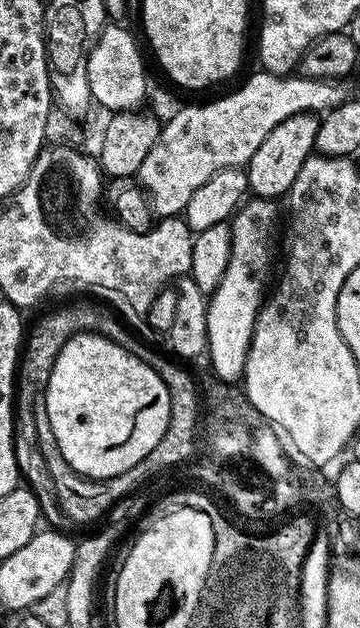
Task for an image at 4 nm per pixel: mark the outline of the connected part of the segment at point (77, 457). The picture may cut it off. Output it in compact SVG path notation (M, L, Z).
M80 332L64 341L47 381L46 396L47 415L57 446L72 469L87 480L104 480L129 472L133 464L141 464L161 444L161 436L169 428L171 397L165 380L149 363L102 334Z

